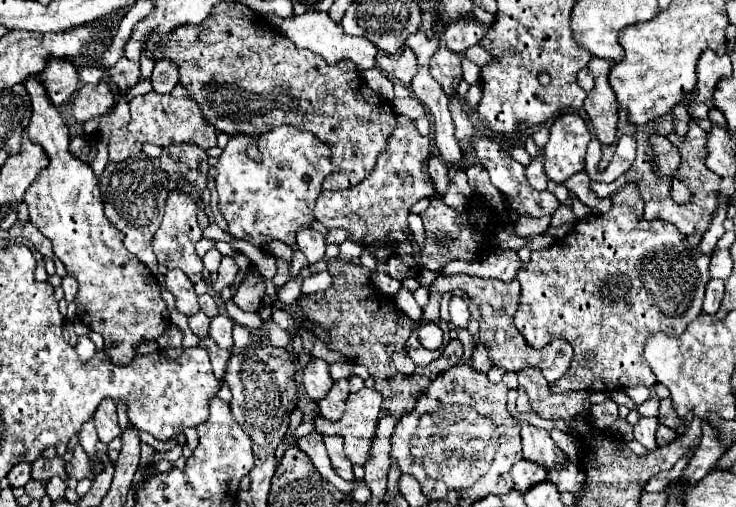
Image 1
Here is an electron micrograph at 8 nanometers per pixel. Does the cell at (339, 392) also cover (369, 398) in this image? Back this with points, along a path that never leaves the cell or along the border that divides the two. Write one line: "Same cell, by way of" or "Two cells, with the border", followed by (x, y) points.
Two cells, with the border (319, 413), (332, 421), (340, 420), (345, 411), (345, 402), (350, 394)

